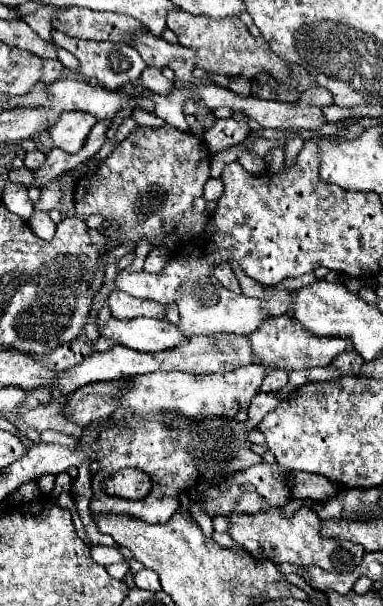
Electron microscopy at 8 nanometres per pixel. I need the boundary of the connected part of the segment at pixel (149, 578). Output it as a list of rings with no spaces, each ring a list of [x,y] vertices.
[[[143,568],[141,572],[135,574],[135,584],[143,590],[161,590],[159,576],[153,570],[147,570],[147,568]]]

